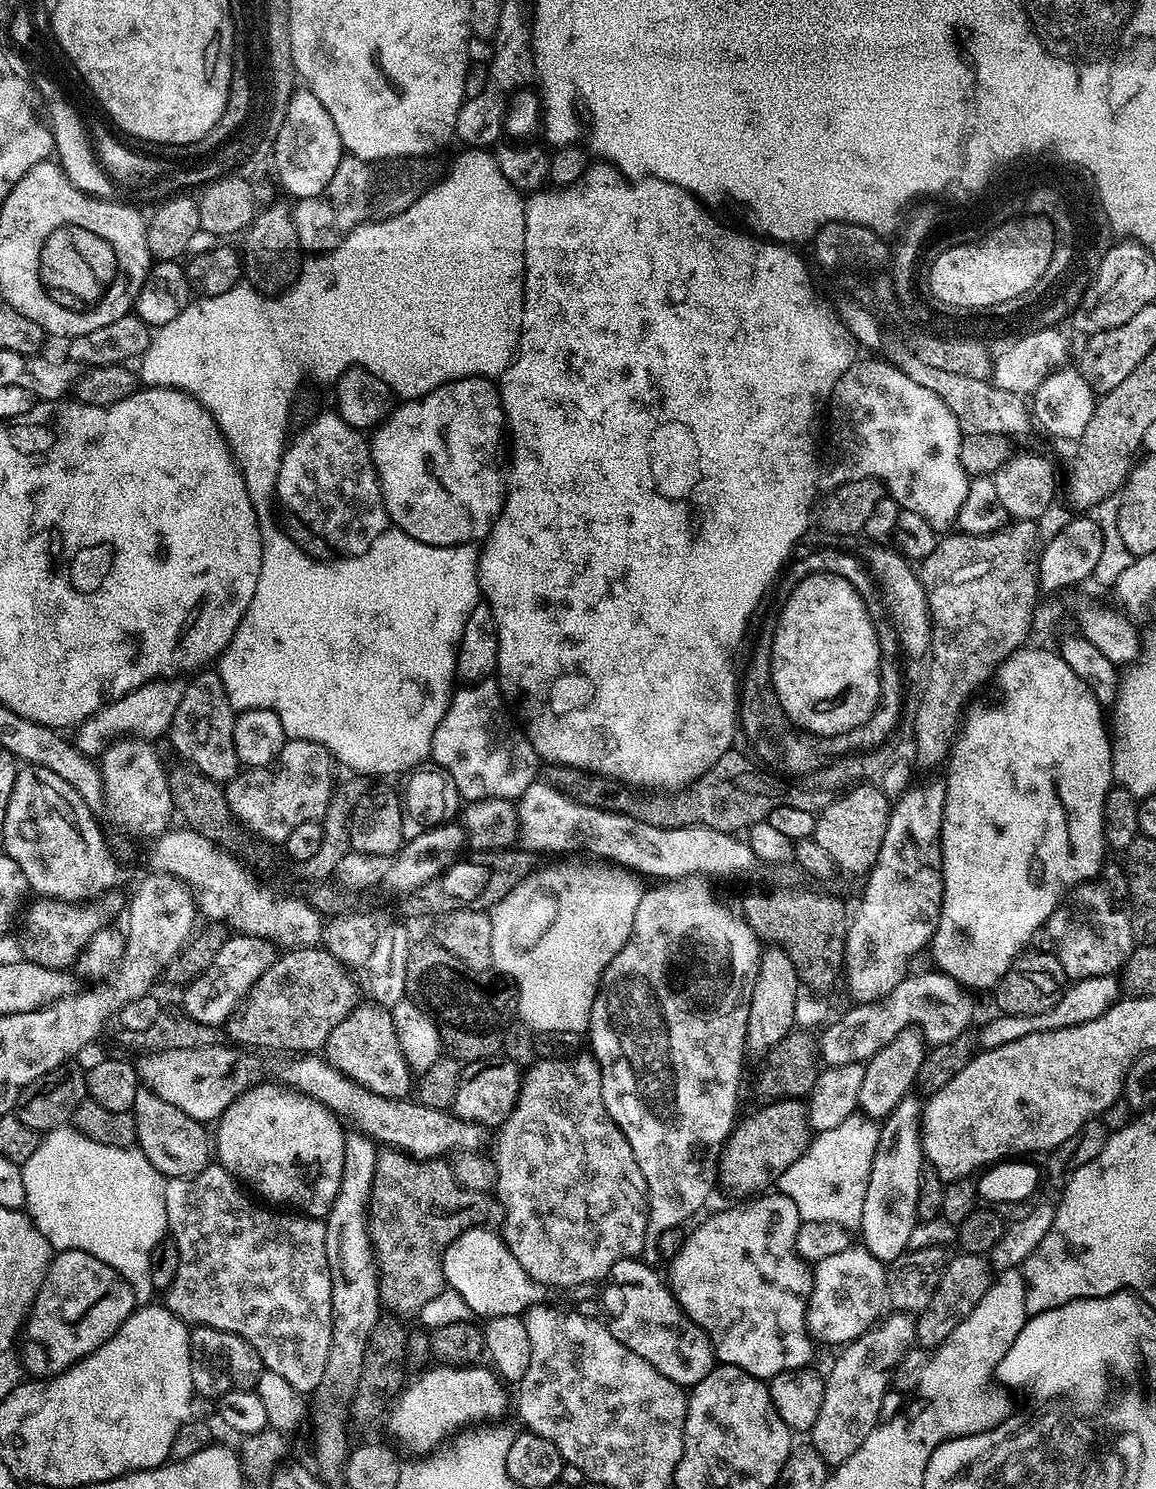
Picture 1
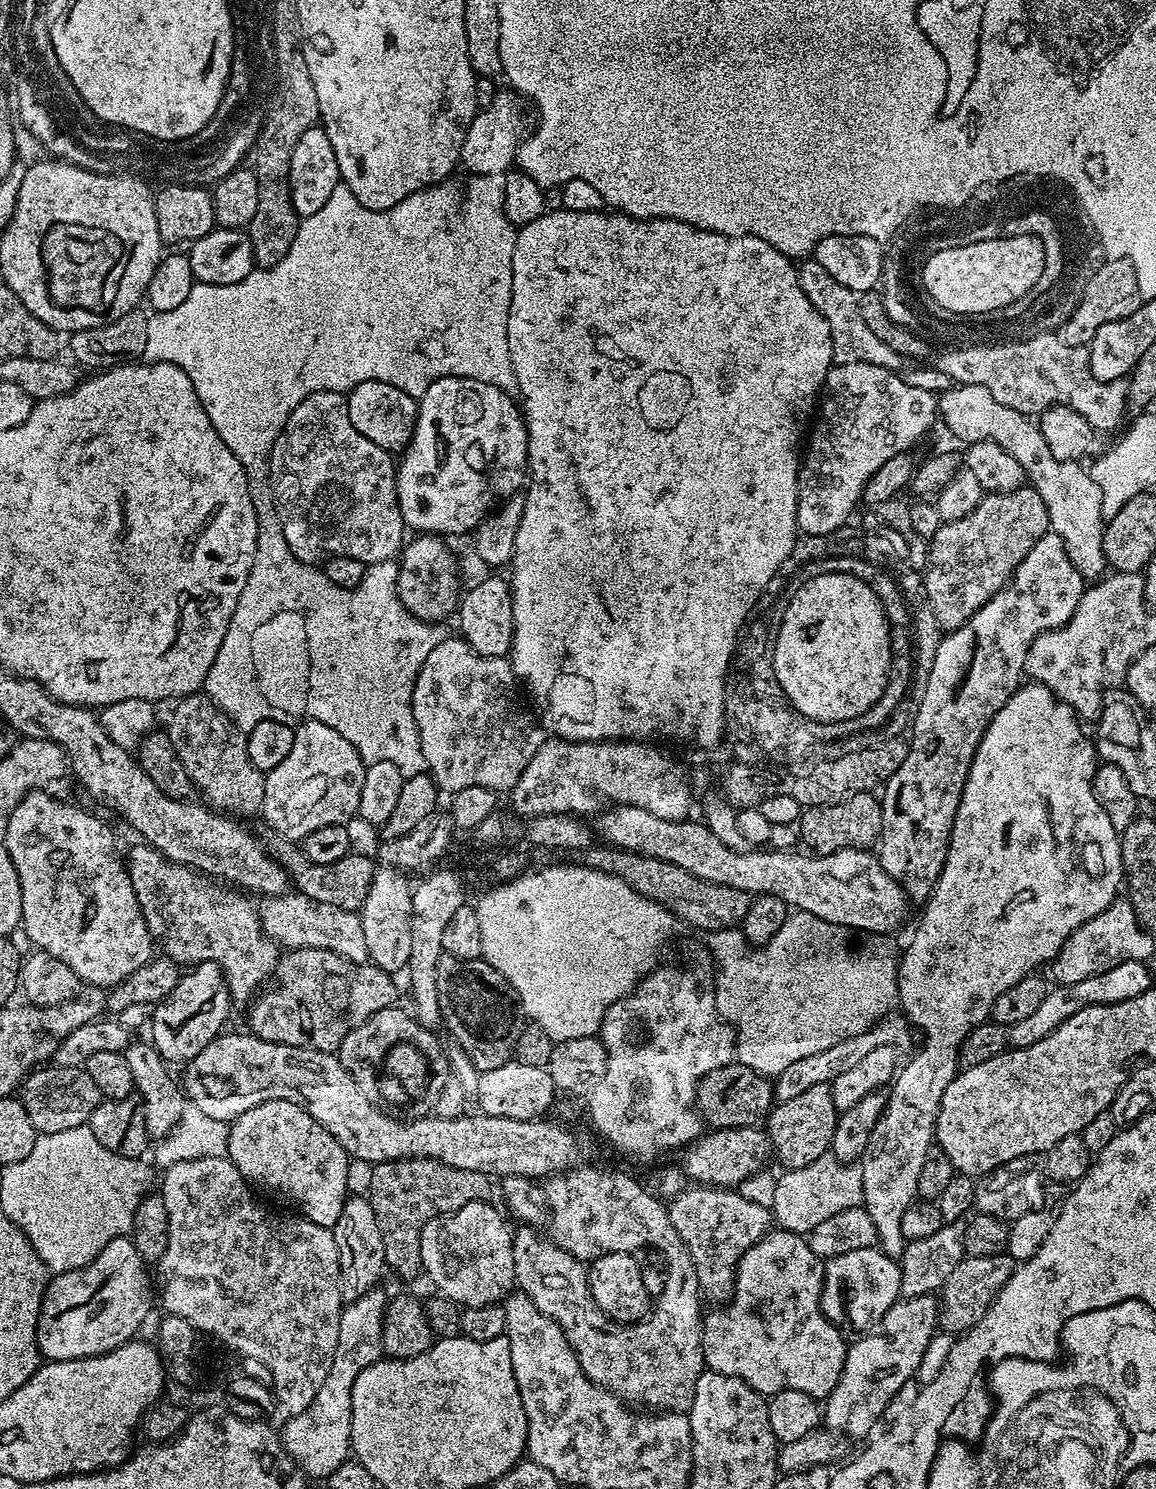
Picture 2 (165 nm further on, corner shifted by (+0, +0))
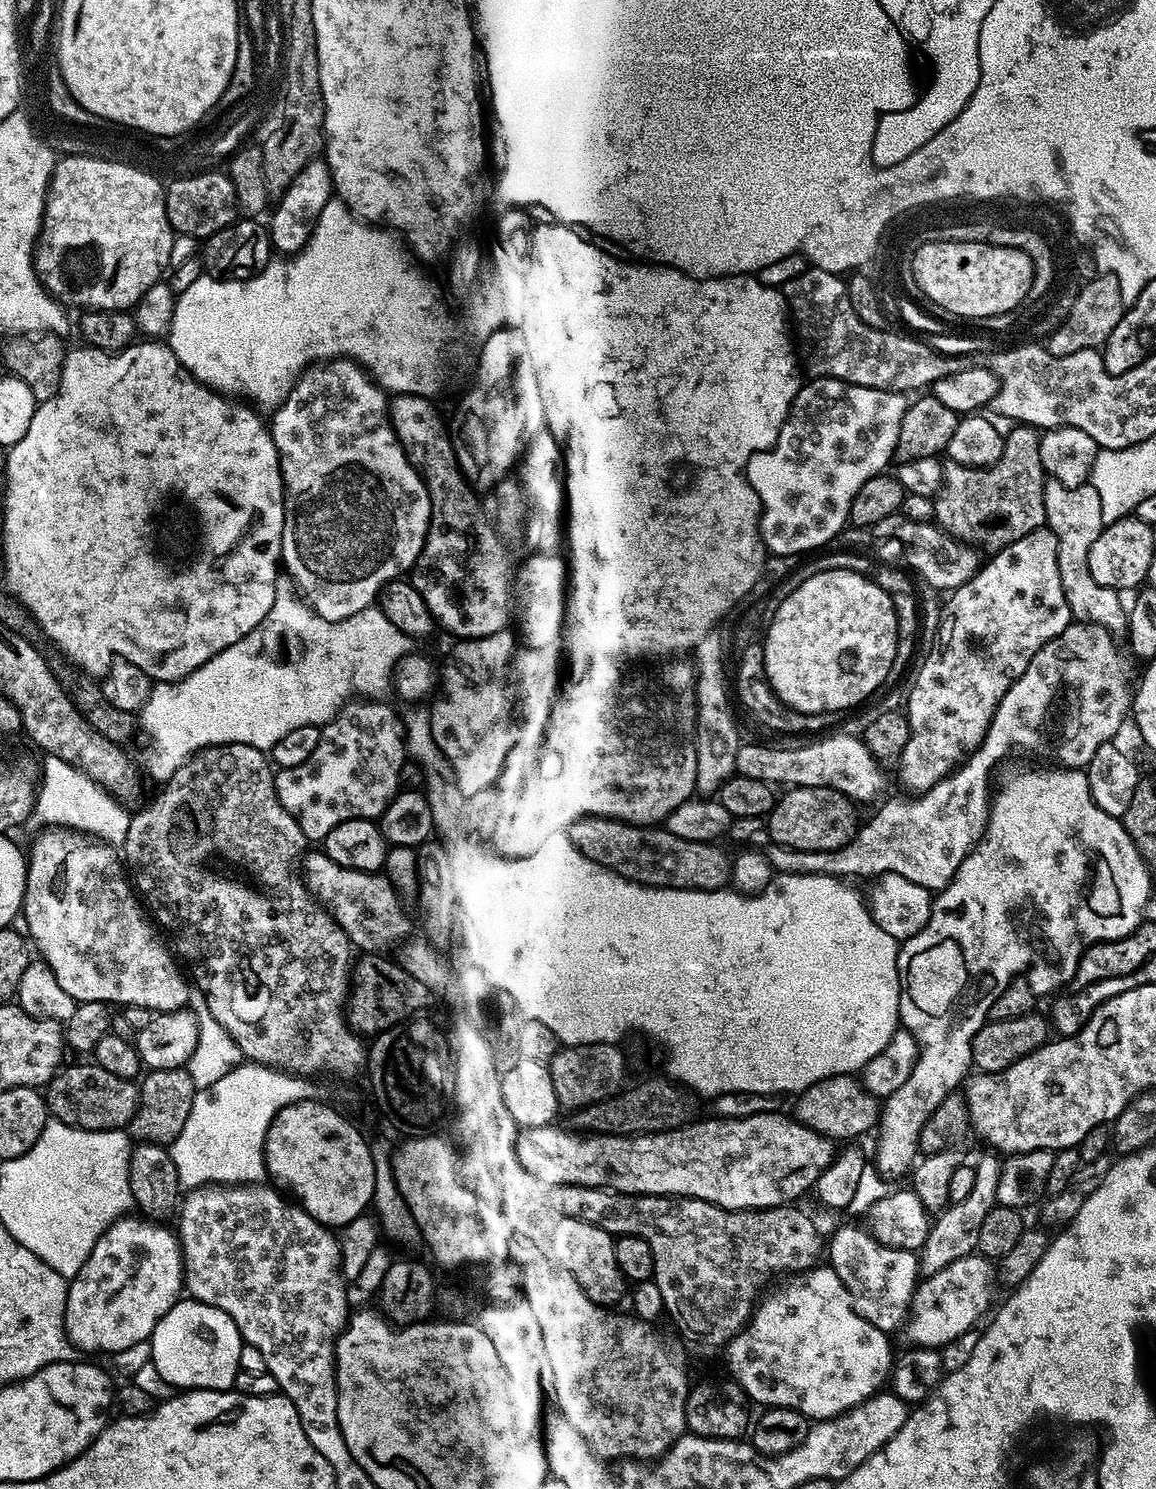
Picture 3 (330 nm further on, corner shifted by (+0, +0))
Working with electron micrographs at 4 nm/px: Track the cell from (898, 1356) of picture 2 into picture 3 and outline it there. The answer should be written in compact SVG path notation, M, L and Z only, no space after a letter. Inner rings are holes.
M979 1254L950 1262L946 1270L923 1277L916 1285L912 1296L910 1315L906 1321L908 1336L915 1347L943 1349L944 1345L954 1342L962 1334L977 1327L976 1319L988 1308L988 1279L994 1276L989 1261Z

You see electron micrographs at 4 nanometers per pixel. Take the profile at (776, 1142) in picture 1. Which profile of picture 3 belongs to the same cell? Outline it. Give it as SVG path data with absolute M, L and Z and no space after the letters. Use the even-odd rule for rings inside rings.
M849 1074L847 1076L831 1076L822 1082L818 1082L814 1086L807 1088L805 1092L799 1093L796 1104L796 1112L794 1111L795 1119L804 1124L808 1128L813 1128L819 1136L827 1136L833 1142L839 1140L848 1140L844 1142L852 1142L855 1136L864 1136L868 1131L877 1127L880 1113L882 1111L881 1105L878 1103L877 1097L870 1095L864 1089L863 1083L855 1075Z

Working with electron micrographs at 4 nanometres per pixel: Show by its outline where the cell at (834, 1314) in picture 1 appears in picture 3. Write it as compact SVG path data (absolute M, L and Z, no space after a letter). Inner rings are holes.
M848 1224L838 1229L832 1241L829 1244L827 1241L826 1256L832 1259L830 1266L838 1278L842 1278L856 1313L866 1318L866 1322L878 1326L878 1330L892 1334L910 1315L912 1296L920 1276L918 1256L914 1252L886 1246L874 1239L871 1232L860 1228Z

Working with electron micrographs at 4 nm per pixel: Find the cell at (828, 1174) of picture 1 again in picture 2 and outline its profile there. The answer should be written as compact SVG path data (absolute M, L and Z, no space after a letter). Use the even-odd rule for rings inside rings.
M829 1154L818 1158L808 1167L789 1169L782 1173L772 1192L770 1211L783 1231L807 1234L820 1222L844 1210L861 1207L864 1203L863 1169L856 1164L836 1159Z

